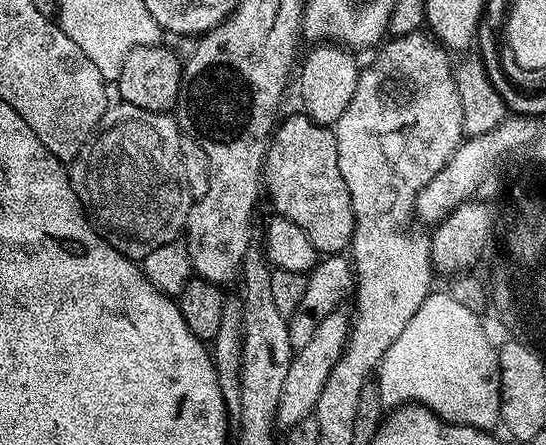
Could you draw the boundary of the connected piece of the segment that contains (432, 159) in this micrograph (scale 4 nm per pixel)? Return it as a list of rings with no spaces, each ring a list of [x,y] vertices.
[[[415,29],[407,35],[395,35],[381,44],[378,56],[370,64],[361,68],[352,101],[344,109],[344,117],[333,124],[336,153],[340,161],[340,177],[348,185],[352,201],[355,232],[379,231],[386,241],[397,237],[402,223],[412,219],[415,199],[444,169],[447,161],[459,150],[463,138],[458,136],[458,102],[453,84],[446,75],[446,63],[442,52],[446,49],[433,34],[425,35],[425,30]]]

